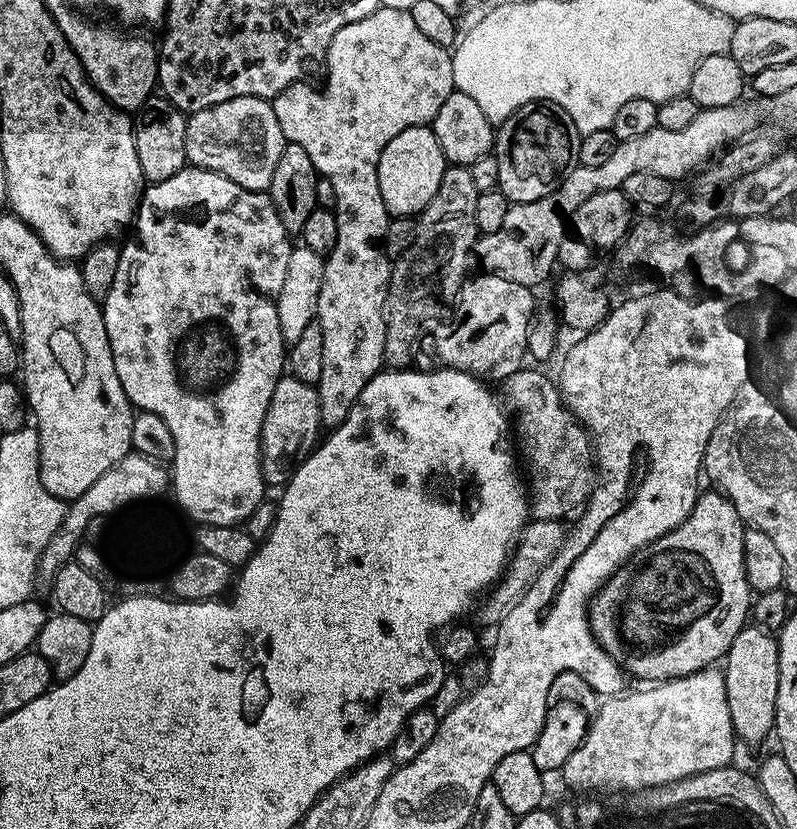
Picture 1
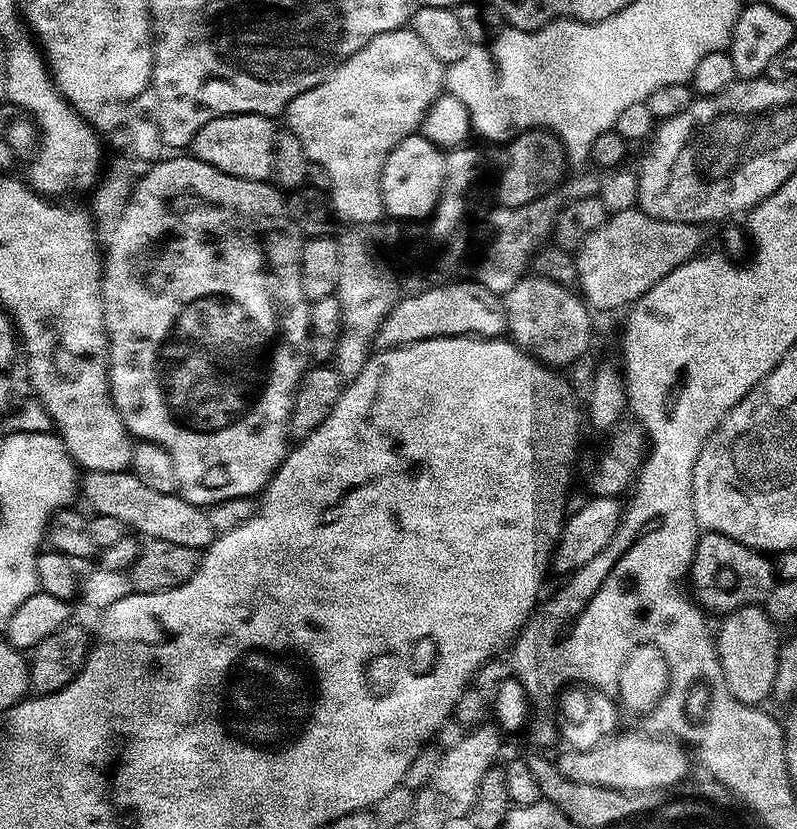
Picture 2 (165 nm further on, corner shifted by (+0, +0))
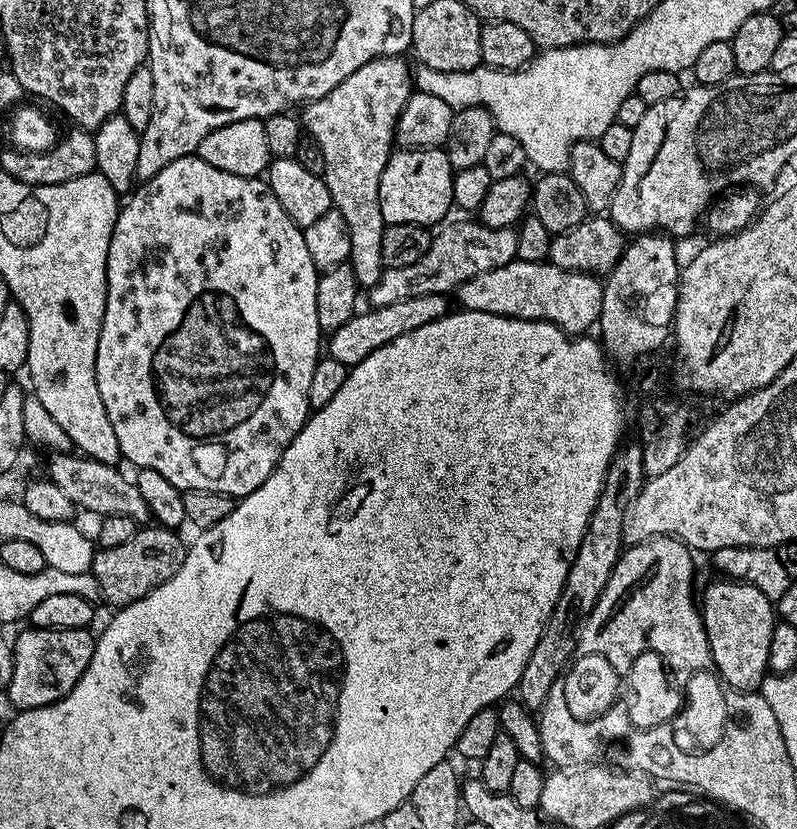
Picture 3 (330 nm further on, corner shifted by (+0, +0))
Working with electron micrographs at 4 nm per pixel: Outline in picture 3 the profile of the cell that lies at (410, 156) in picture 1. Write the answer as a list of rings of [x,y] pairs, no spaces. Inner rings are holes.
[[[443,147],[400,148],[393,151],[386,162],[386,170],[382,170],[382,182],[378,186],[385,224],[410,222],[425,226],[439,225],[445,219],[443,216],[447,214],[448,208],[453,207],[453,175],[454,170]]]

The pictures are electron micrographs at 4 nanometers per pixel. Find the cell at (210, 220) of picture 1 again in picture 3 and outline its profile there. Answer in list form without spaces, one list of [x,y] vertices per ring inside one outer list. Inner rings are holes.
[[[183,156],[166,170],[158,170],[154,178],[143,181],[123,201],[118,218],[114,222],[114,234],[110,238],[110,250],[106,262],[106,310],[102,318],[102,330],[98,334],[98,354],[96,355],[96,381],[98,382],[98,394],[102,394],[102,406],[106,406],[106,418],[110,418],[110,426],[114,426],[114,435],[118,438],[121,457],[133,464],[133,469],[158,470],[166,482],[174,482],[174,486],[184,492],[190,490],[218,490],[218,494],[226,494],[233,498],[249,496],[278,466],[282,454],[294,442],[294,438],[304,429],[308,421],[310,409],[308,406],[308,391],[310,390],[310,378],[314,375],[314,366],[322,356],[322,333],[318,326],[318,282],[320,281],[318,269],[310,258],[310,250],[306,250],[306,238],[303,231],[293,220],[278,206],[278,198],[269,190],[263,179],[255,176],[239,176],[238,174],[226,174],[226,170],[218,170],[218,166],[210,166],[210,162],[202,162],[199,156]]]

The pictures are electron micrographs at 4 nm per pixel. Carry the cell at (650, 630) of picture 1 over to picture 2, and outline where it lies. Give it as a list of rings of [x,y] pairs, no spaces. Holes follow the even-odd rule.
[[[704,532],[696,541],[692,566],[688,570],[686,580],[696,603],[712,614],[727,614],[735,608],[763,605],[770,590],[778,583],[773,561],[765,553],[742,542],[734,542],[734,538],[726,538],[726,534],[717,532]],[[714,580],[722,580],[722,582],[714,582]],[[712,586],[728,586],[730,602],[712,602],[712,596],[716,596],[712,592],[718,590]]]

